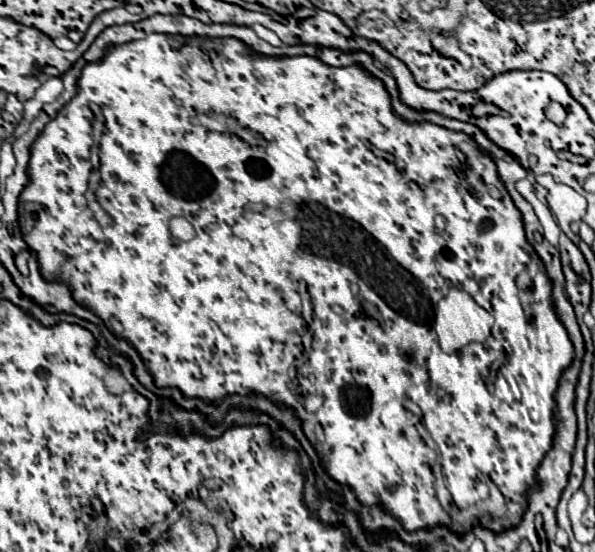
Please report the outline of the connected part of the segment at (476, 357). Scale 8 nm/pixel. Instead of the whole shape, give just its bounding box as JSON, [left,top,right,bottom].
[20,33,574,533]

